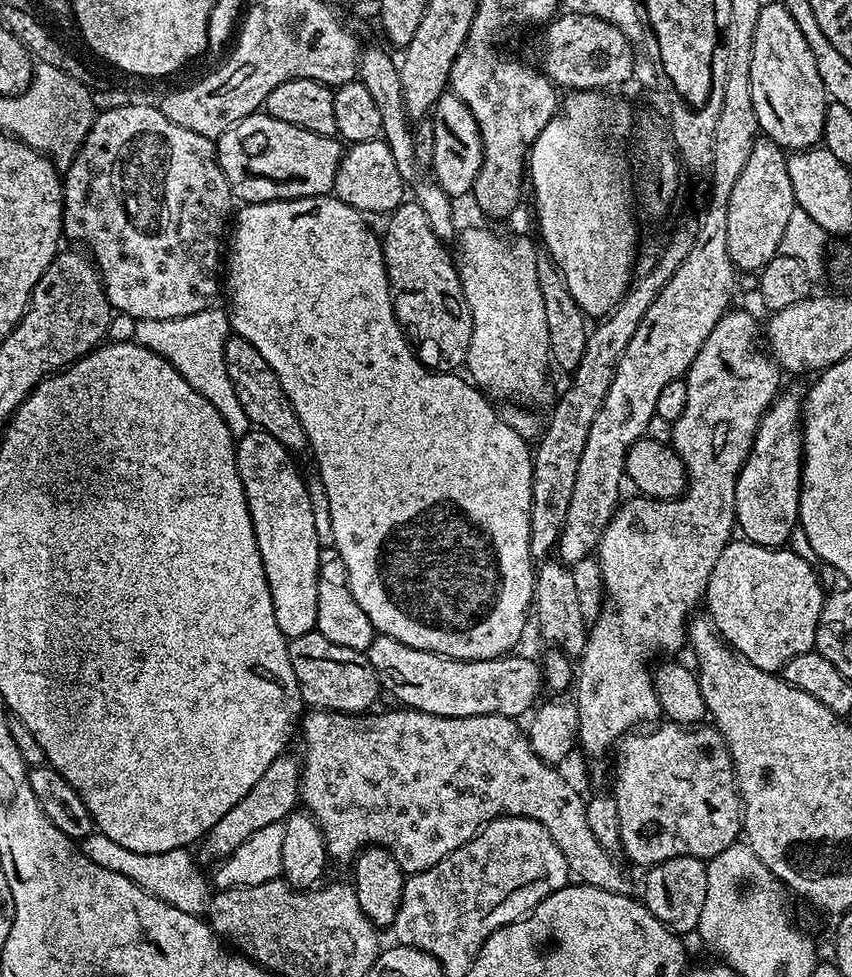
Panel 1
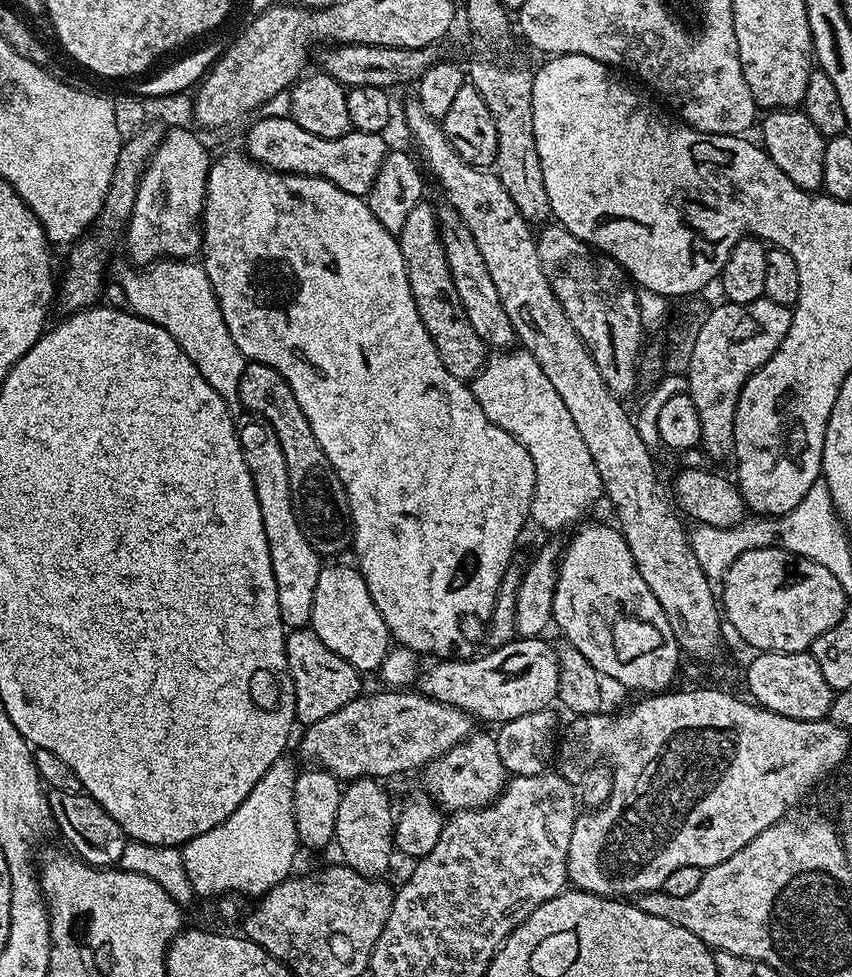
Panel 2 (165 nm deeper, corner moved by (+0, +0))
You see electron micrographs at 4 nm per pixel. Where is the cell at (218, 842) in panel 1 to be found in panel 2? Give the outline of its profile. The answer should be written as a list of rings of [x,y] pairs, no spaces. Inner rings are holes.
[[[383,690],[361,694],[351,700],[342,710],[319,719],[318,722],[305,727],[300,742],[301,754],[317,761],[319,767],[336,776],[341,782],[359,780],[361,776],[385,778],[384,776],[400,776],[403,772],[422,770],[429,762],[446,754],[454,746],[458,746],[468,736],[473,735],[473,717],[465,714],[449,704],[432,700],[419,690]]]

